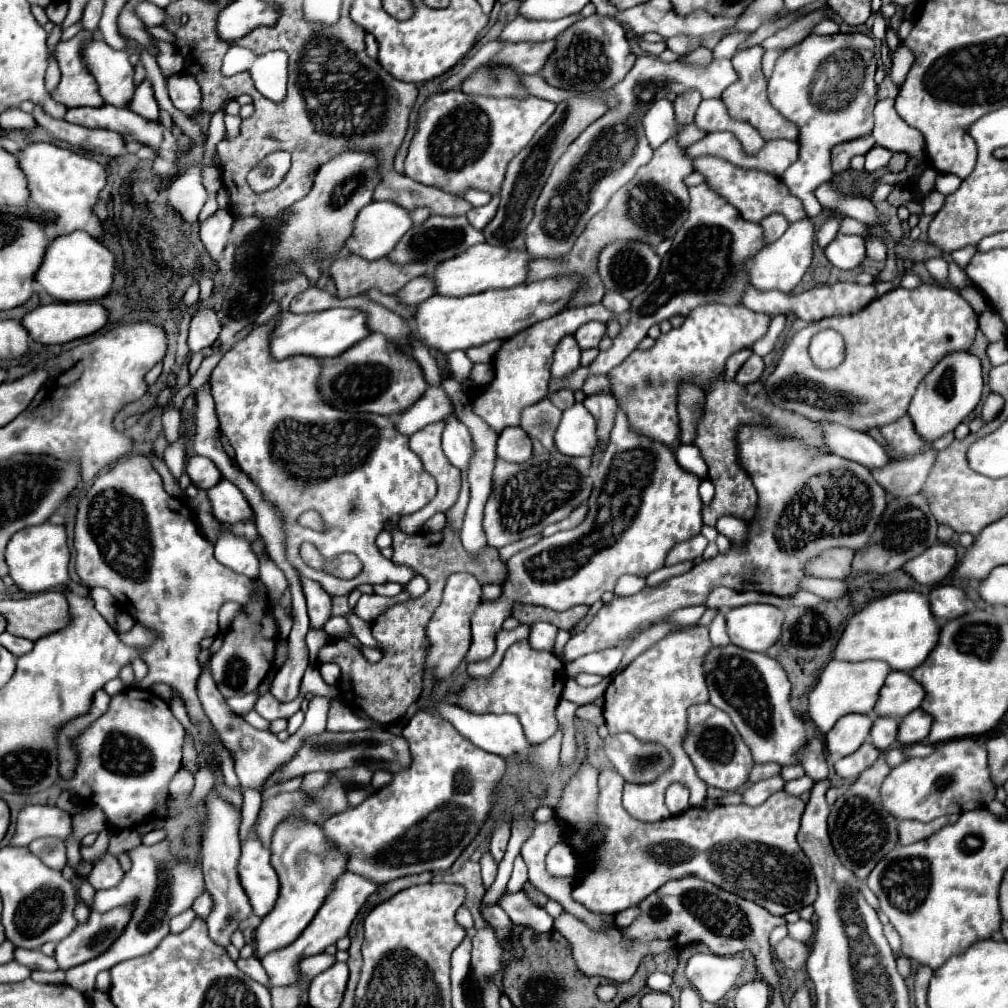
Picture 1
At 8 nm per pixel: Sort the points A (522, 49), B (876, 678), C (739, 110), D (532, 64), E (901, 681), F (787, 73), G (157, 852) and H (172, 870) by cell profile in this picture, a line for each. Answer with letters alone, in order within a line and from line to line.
A D
B
C
E
F
G H

